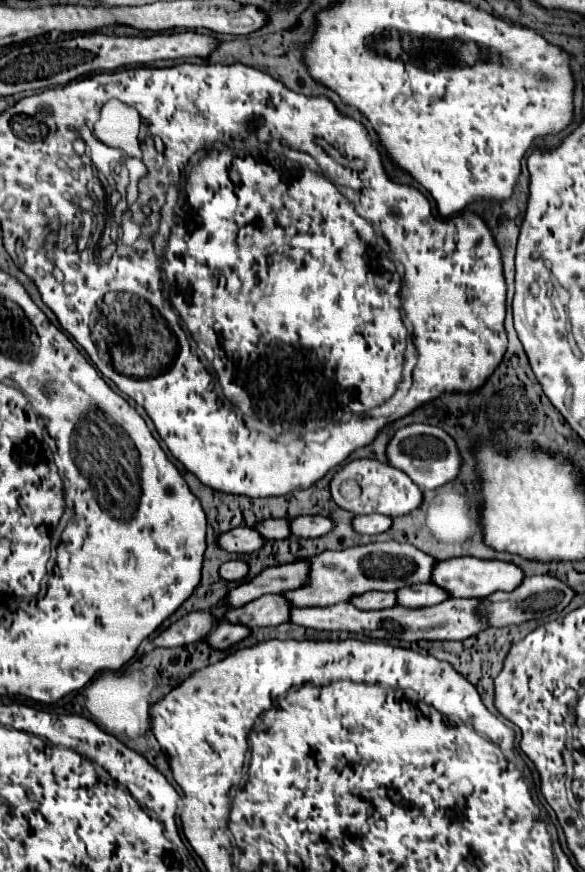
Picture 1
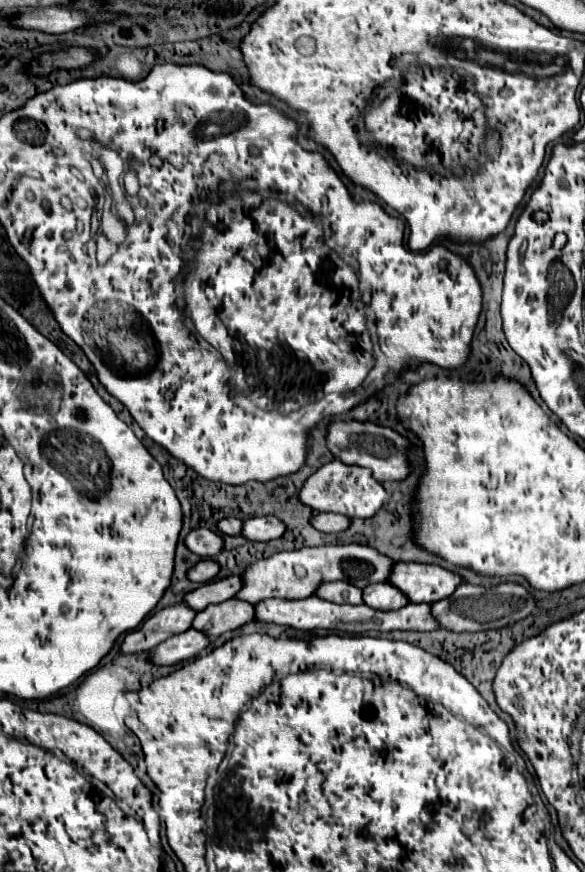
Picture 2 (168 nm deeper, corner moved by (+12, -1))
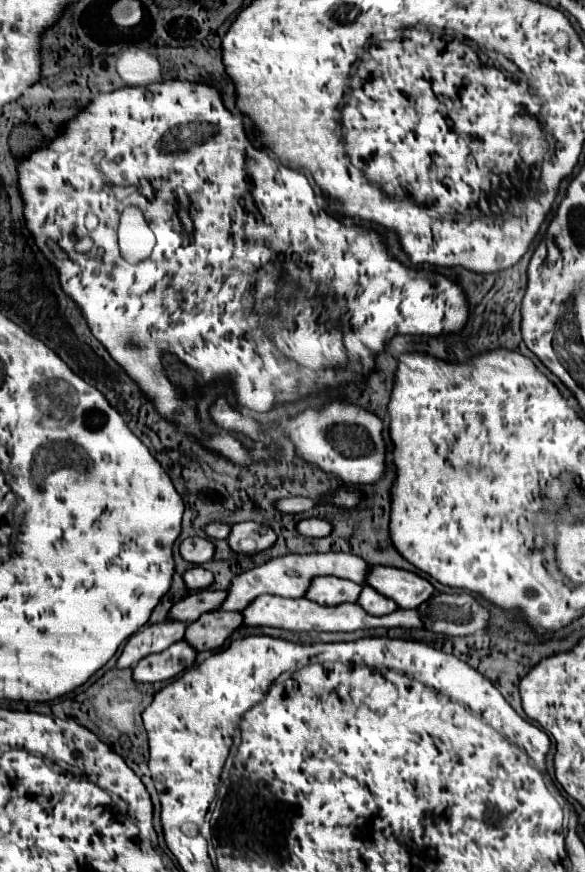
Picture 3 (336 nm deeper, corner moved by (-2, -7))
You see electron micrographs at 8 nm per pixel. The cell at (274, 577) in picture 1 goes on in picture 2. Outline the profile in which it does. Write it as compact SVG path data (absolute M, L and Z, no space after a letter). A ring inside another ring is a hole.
M238 575L206 583L206 585L198 587L196 591L186 595L186 605L192 607L194 611L202 611L212 603L216 605L216 603L222 603L222 601L228 601L228 599L236 597L236 593L242 589L242 585L244 583Z

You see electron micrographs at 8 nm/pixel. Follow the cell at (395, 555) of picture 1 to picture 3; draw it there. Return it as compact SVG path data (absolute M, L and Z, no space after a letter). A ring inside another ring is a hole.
M310 553L310 555L282 555L276 559L266 561L260 567L254 567L246 573L240 573L232 579L228 591L226 591L226 599L222 601L222 607L218 607L218 611L242 611L242 607L246 607L252 599L256 599L262 593L270 593L270 595L280 595L280 597L302 597L306 593L306 587L310 585L310 581L318 575L334 575L334 577L342 577L342 579L350 579L354 583L364 583L366 579L366 571L368 571L368 563L364 559L360 559L358 555L350 555L350 553Z

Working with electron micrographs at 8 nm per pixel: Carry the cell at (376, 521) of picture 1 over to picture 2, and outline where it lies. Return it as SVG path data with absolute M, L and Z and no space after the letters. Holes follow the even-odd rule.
M318 513L316 517L312 517L310 523L324 533L340 533L340 531L348 529L348 525L352 521L344 515L336 515L336 513Z

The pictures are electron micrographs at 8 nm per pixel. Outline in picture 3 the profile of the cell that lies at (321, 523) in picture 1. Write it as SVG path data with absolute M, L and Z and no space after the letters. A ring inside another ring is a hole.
M236 523L230 529L228 535L228 545L234 553L242 553L242 555L254 555L258 551L264 551L268 547L272 547L276 541L274 531L264 525L264 523Z

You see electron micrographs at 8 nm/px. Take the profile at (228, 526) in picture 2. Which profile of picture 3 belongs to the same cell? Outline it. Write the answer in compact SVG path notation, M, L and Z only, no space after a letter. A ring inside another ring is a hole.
M208 523L204 527L204 533L210 539L226 539L228 533L230 533L230 525L226 525L226 523Z

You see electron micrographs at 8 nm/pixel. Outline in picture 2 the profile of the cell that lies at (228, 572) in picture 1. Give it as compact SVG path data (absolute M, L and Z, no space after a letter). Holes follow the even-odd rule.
M202 559L196 567L188 571L188 579L194 583L208 583L212 581L220 571L220 565L214 559Z

